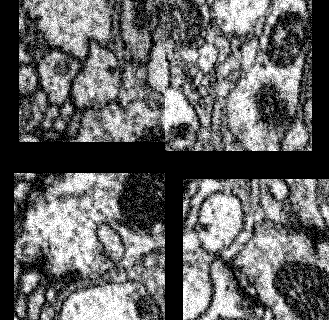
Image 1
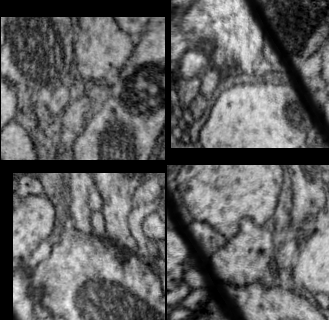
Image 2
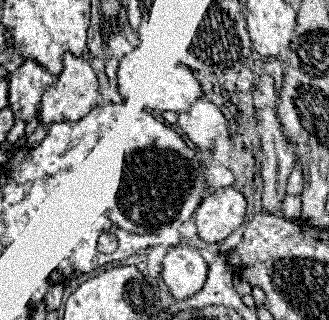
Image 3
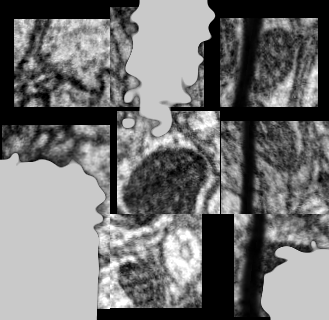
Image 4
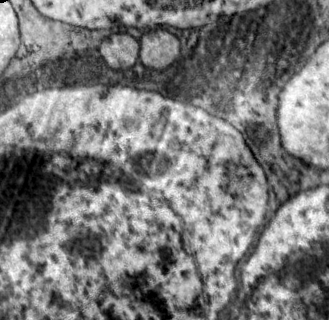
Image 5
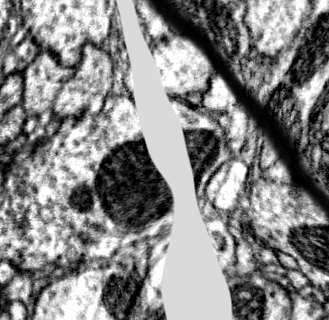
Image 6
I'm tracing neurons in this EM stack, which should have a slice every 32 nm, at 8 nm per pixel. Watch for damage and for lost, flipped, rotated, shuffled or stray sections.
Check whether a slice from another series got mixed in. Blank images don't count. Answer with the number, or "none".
5

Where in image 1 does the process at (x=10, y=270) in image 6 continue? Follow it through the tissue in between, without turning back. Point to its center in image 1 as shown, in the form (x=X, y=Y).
(x=29, y=281)

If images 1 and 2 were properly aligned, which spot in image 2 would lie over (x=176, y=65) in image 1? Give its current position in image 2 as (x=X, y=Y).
(x=26, y=101)

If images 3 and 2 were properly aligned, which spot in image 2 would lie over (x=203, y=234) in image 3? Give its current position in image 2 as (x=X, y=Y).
(x=326, y=73)

